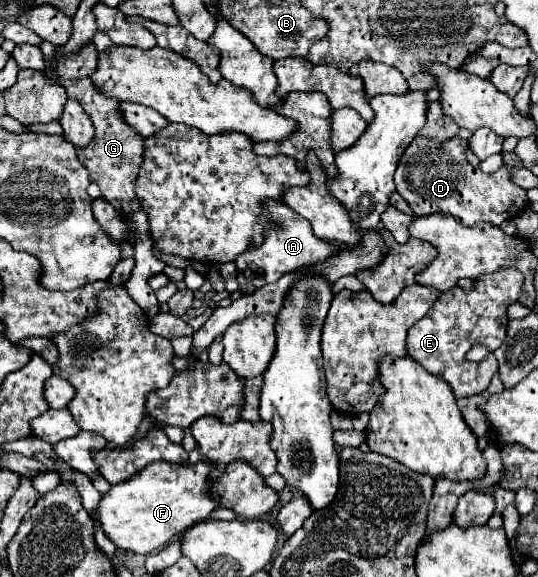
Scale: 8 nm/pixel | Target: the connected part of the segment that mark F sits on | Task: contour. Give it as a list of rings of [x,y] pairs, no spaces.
[[[199,461],[197,465],[153,463],[127,483],[113,485],[101,497],[97,509],[105,535],[117,547],[141,555],[163,549],[173,537],[179,537],[193,523],[207,519],[219,507],[219,499],[213,497],[213,481],[209,479],[213,467],[211,461]]]

